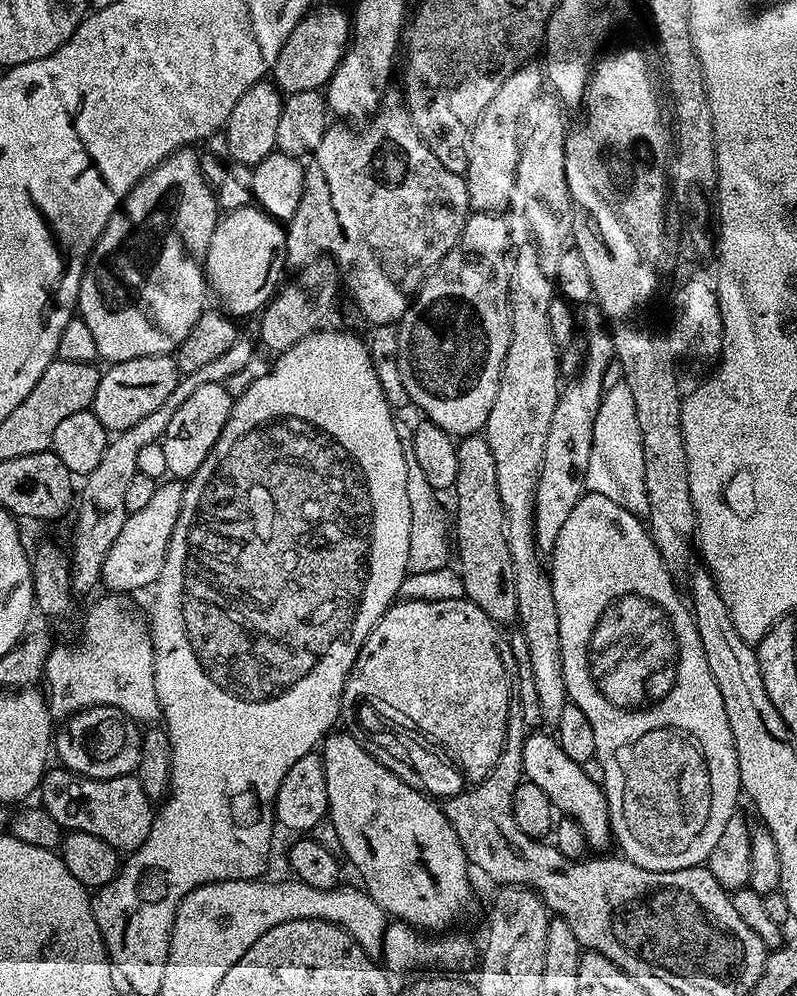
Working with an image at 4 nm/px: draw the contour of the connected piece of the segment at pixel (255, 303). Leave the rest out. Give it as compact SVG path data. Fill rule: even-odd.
M255 206L244 207L240 209L234 209L233 212L225 211L223 215L217 219L216 229L214 234L210 234L210 246L208 247L208 253L204 259L204 275L208 277L208 286L211 295L217 296L220 299L219 307L223 309L227 315L233 318L241 318L240 316L248 316L253 312L253 314L259 313L263 309L264 305L276 295L278 289L281 287L282 279L280 280L280 275L283 274L284 268L288 264L288 255L286 254L286 228L281 221L275 220L273 216L266 215L260 208Z

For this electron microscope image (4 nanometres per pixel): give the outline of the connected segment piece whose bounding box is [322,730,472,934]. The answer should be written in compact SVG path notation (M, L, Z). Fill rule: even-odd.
M340 730L329 735L322 744L322 755L324 758L324 769L326 770L326 794L328 795L328 815L327 819L332 821L334 830L340 839L340 852L348 855L350 863L356 867L358 875L364 879L363 887L372 896L374 902L387 913L389 917L403 922L417 930L427 930L432 934L440 934L448 928L460 916L460 911L468 904L468 899L472 896L472 884L468 881L470 865L464 856L462 842L458 842L458 834L454 834L454 826L446 818L443 807L435 799L429 798L421 789L412 788L406 782L402 782L399 771L393 770L387 763L378 762L370 752L362 750L362 746L355 737L347 731Z

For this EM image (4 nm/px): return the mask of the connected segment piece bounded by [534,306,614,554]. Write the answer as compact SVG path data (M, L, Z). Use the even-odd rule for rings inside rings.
M595 307L583 309L582 320L592 329L588 332L588 345L582 348L583 364L572 384L561 391L554 418L550 418L550 430L546 434L546 450L542 454L542 470L538 478L538 490L534 502L534 538L536 549L541 554L550 554L558 542L558 533L562 530L570 510L586 494L586 470L589 465L590 448L594 437L594 422L598 416L599 404L606 389L604 375L608 372L608 363L614 360L611 335L603 327L602 317ZM584 312L584 316L583 316ZM600 324L600 328L598 327Z

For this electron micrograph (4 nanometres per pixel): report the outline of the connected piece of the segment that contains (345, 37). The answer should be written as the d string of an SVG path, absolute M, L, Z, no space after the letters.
M313 7L290 30L290 38L282 46L270 73L281 93L293 96L299 92L323 89L344 56L344 49L352 39L352 22L349 13L340 8Z

